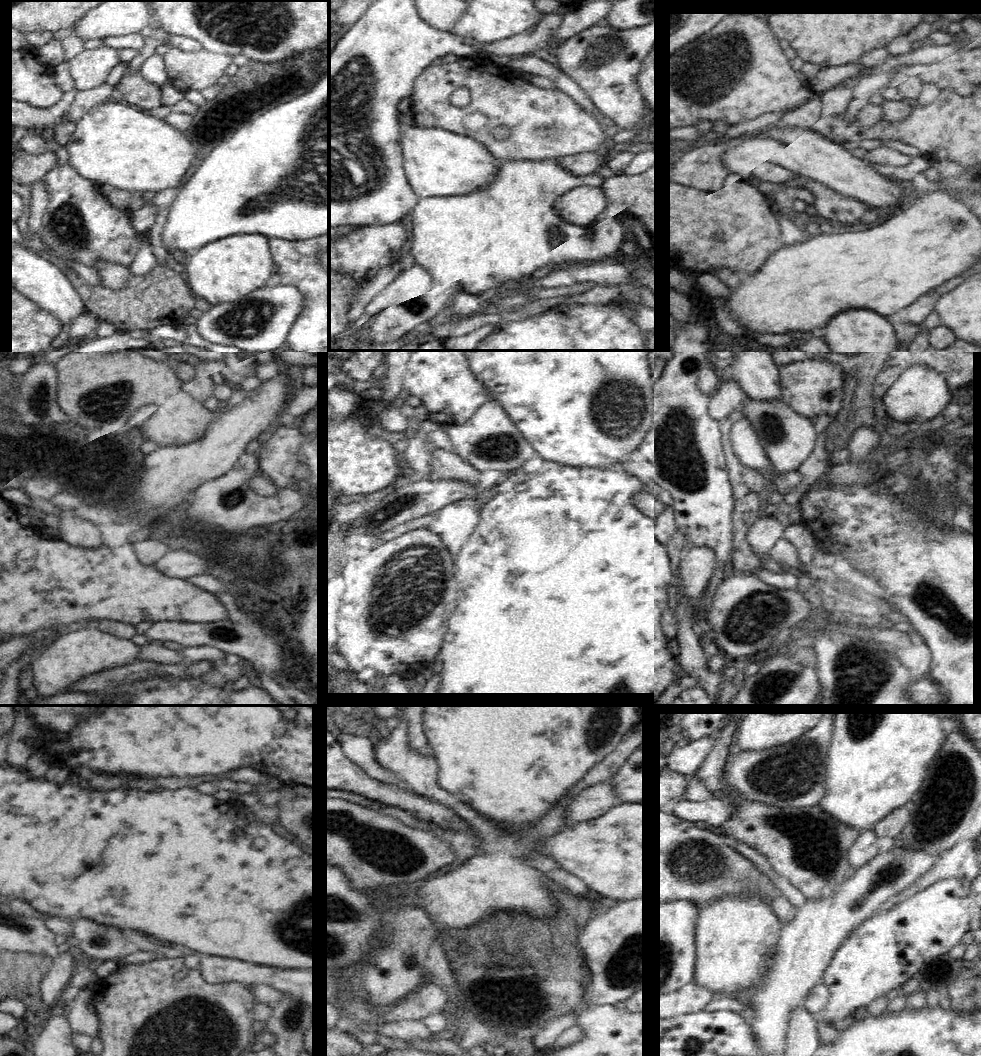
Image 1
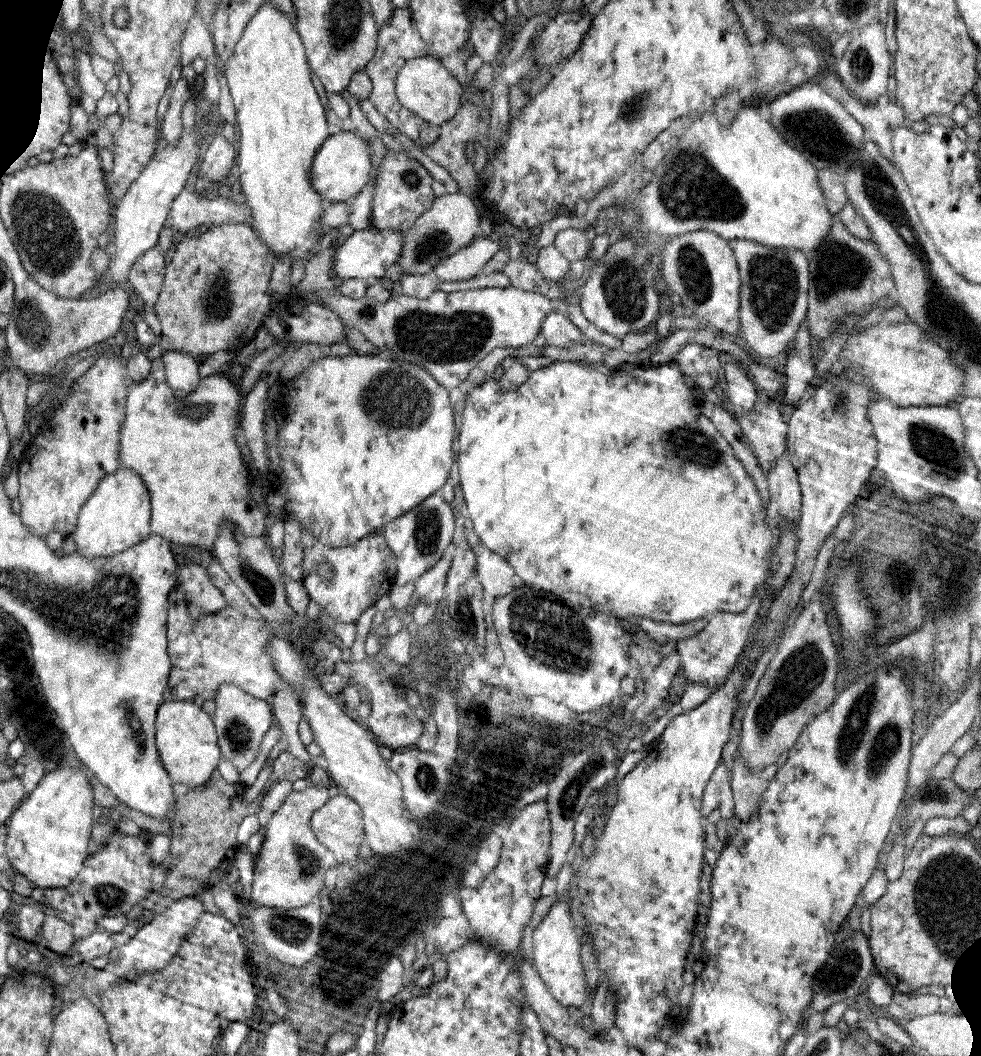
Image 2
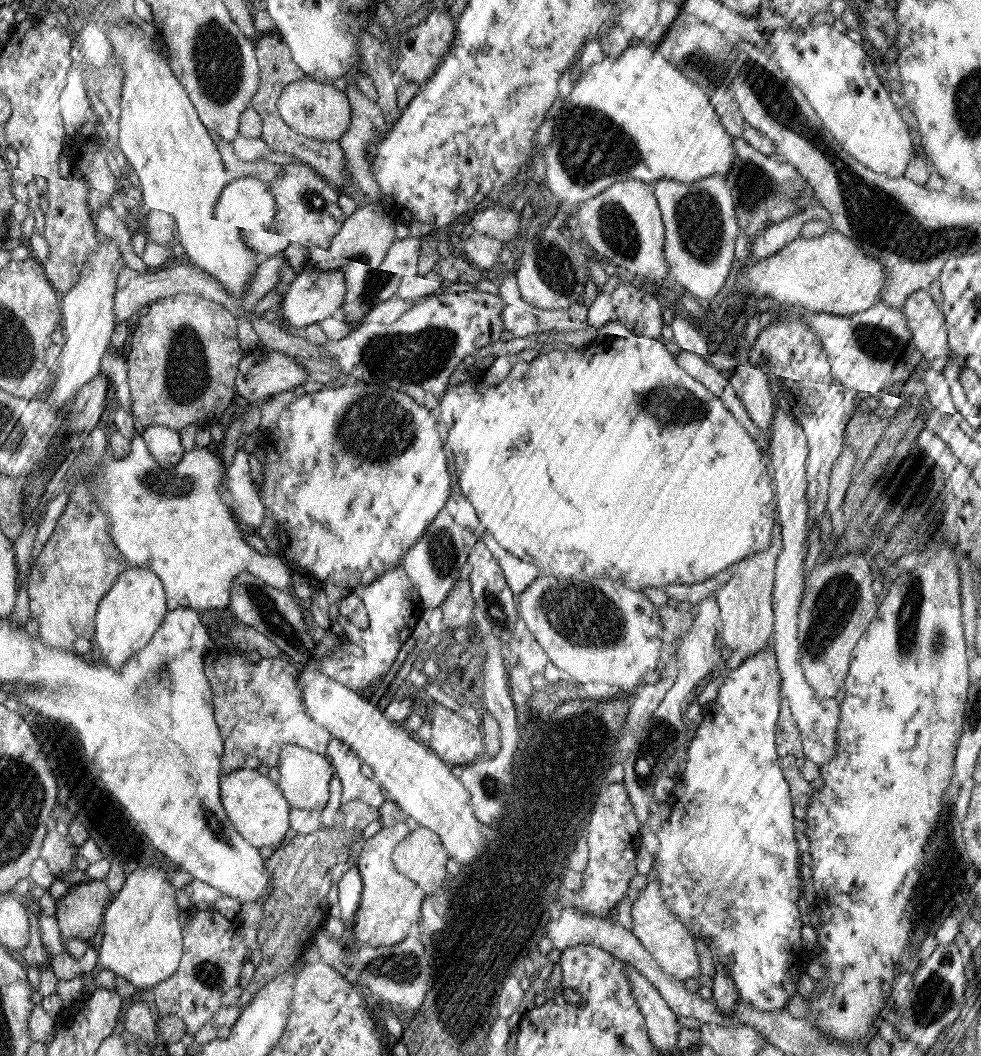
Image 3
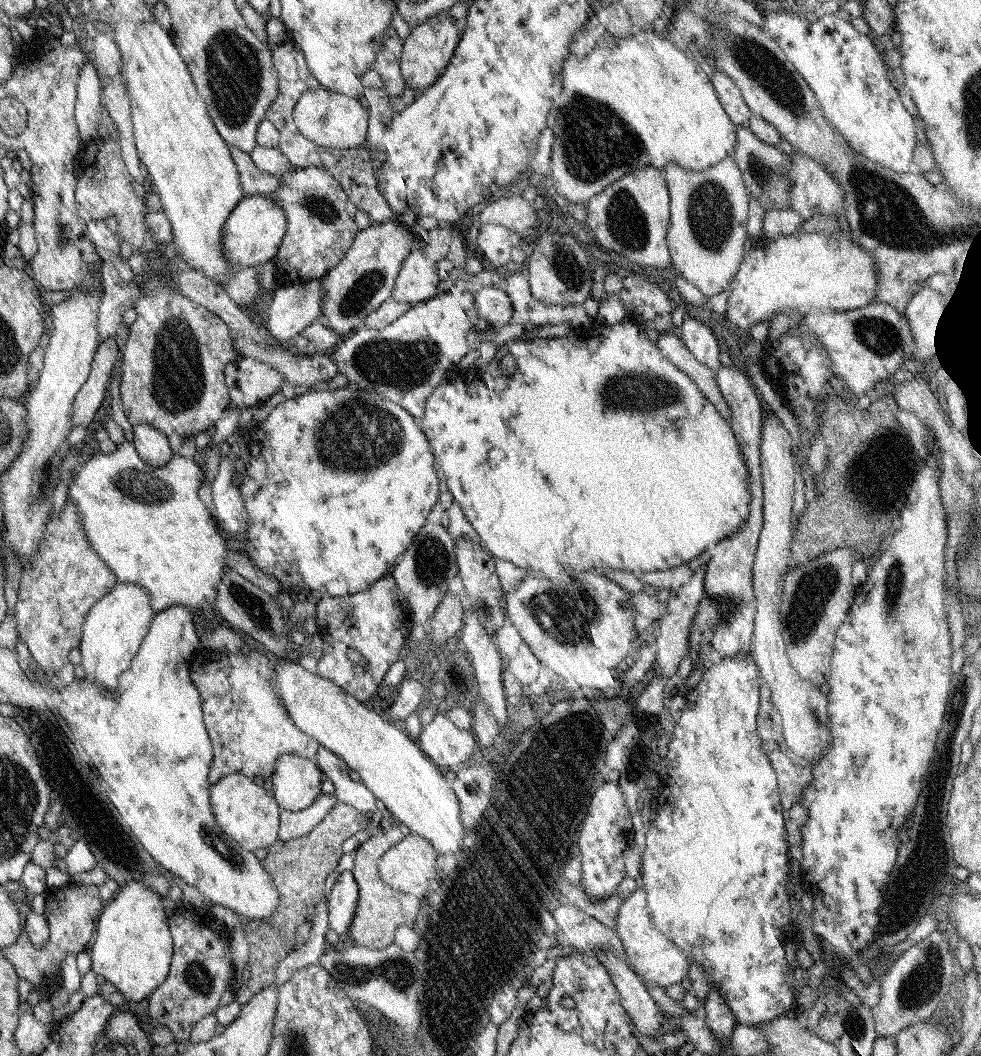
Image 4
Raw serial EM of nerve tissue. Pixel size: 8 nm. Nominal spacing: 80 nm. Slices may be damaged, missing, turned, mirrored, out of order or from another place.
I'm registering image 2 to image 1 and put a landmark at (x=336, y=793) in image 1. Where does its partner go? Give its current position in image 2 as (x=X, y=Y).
(x=733, y=723)

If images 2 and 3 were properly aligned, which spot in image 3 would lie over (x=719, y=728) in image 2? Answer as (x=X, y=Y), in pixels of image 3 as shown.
(x=771, y=674)

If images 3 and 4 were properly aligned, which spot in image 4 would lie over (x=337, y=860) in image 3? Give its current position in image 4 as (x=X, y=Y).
(x=329, y=866)

